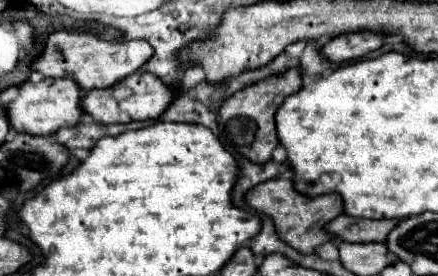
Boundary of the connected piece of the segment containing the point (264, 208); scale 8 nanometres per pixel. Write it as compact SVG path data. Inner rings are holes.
M273 178L269 182L257 184L255 188L251 188L245 194L245 204L249 208L253 208L255 212L269 216L273 220L273 226L275 226L275 232L277 232L279 240L283 240L285 244L289 244L291 248L295 248L301 254L311 254L319 244L325 244L325 242L333 240L331 236L327 236L323 226L329 220L333 220L335 216L339 216L341 208L343 208L341 198L337 194L307 198L307 196L295 192L291 180L285 180L285 178ZM313 228L315 228L315 234L313 234Z

